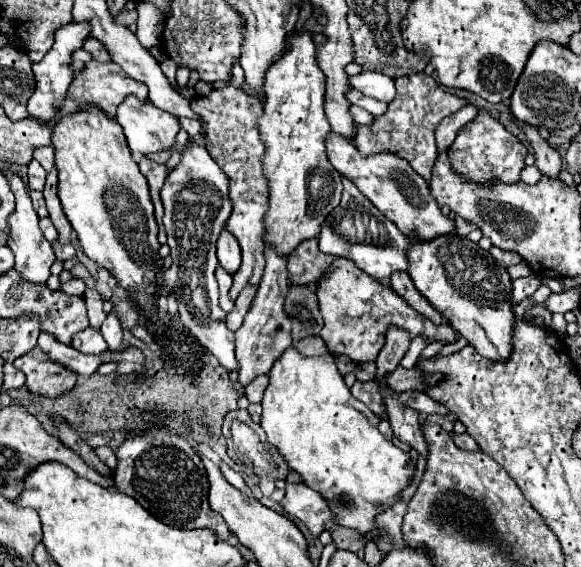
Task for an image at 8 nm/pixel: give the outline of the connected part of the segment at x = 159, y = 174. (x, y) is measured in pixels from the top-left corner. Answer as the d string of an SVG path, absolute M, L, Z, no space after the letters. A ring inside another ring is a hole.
M140 158L140 172L146 176L148 180L148 186L150 186L150 196L152 196L152 202L156 206L156 222L160 224L160 242L166 244L166 232L164 232L164 226L162 226L162 216L164 216L164 208L162 208L162 200L160 200L160 190L162 190L162 184L168 176L166 172L166 166L162 164L156 164L148 158Z

